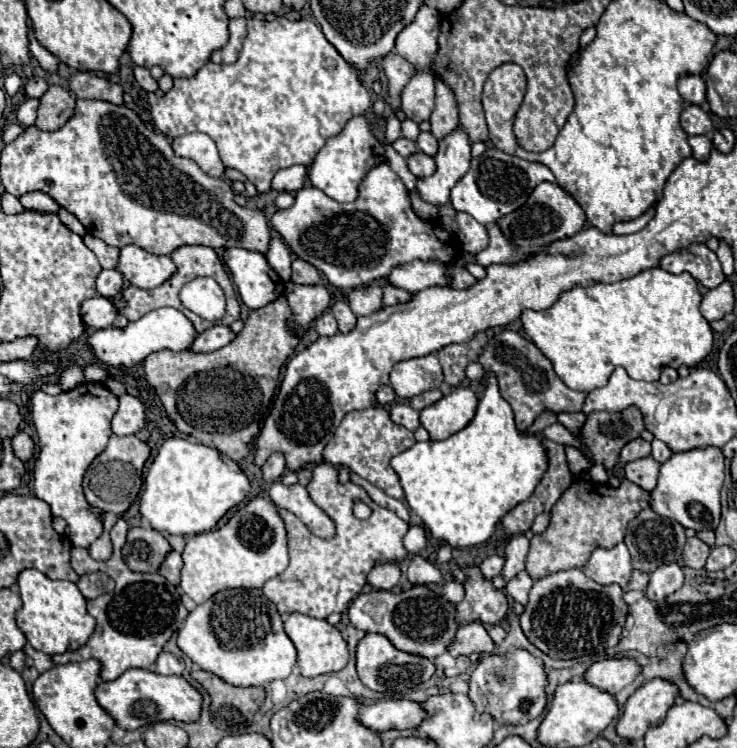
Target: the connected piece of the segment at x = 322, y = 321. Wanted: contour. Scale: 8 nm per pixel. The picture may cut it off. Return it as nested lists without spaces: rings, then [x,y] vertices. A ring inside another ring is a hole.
[[[324,312],[320,314],[316,320],[314,320],[314,328],[320,336],[332,336],[338,332],[338,326],[336,326],[336,318],[330,314],[330,312]]]

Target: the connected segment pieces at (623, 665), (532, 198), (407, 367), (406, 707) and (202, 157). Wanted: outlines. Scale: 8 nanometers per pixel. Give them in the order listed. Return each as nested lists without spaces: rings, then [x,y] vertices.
[[[608,658],[608,660],[594,662],[586,670],[584,680],[596,688],[604,688],[616,694],[622,688],[630,686],[638,678],[640,670],[642,668],[634,658]]]
[[[540,182],[532,194],[528,196],[526,204],[520,206],[518,210],[502,216],[498,220],[498,226],[502,230],[502,234],[518,248],[518,250],[532,250],[532,248],[540,248],[546,246],[558,238],[570,238],[574,234],[578,234],[584,228],[586,222],[586,214],[580,208],[580,204],[566,192],[562,190],[558,184],[550,184],[550,182]]]
[[[436,354],[398,362],[390,372],[390,384],[394,392],[406,400],[410,400],[412,396],[418,396],[420,392],[440,388],[442,382],[444,382],[444,376]]]
[[[380,700],[360,710],[360,722],[376,732],[384,732],[390,728],[406,730],[418,728],[426,718],[426,710],[420,702],[414,700]]]
[[[192,132],[174,138],[172,150],[176,156],[194,160],[212,178],[220,178],[224,174],[224,166],[220,162],[214,140],[202,132]]]

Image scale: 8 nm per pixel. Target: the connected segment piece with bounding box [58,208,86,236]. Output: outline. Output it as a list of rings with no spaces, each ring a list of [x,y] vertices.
[[[60,208],[58,210],[58,218],[60,218],[60,222],[64,224],[64,226],[68,226],[72,232],[76,232],[78,236],[84,236],[86,234],[86,230],[84,230],[84,226],[80,224],[80,220],[74,216],[74,214],[70,214],[68,210],[64,210],[64,208]]]

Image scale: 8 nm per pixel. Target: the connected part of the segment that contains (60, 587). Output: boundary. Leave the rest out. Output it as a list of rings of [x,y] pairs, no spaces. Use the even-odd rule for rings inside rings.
[[[30,568],[20,572],[18,586],[24,606],[16,612],[16,622],[34,650],[62,654],[76,650],[88,642],[96,628],[96,620],[86,612],[86,600],[76,584],[66,580],[50,580],[42,572]]]

